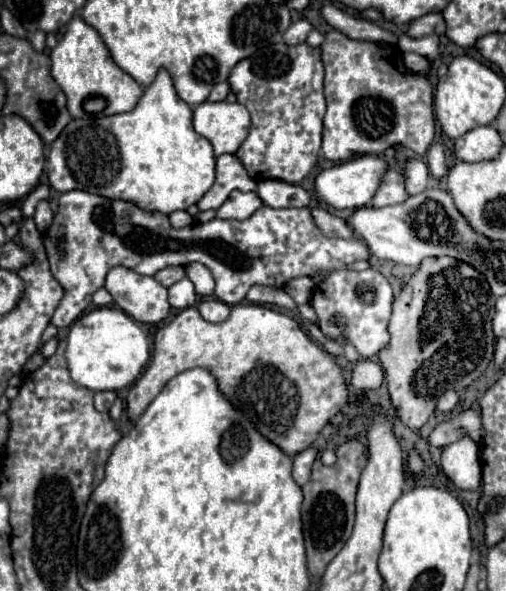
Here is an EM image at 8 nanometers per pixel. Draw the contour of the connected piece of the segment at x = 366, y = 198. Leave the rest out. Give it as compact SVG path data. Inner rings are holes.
M363 155L351 161L345 161L341 165L335 165L331 169L325 169L315 179L315 189L319 199L327 201L335 209L359 209L371 203L375 197L375 191L379 189L379 183L383 183L383 171L387 171L387 161L379 155Z

